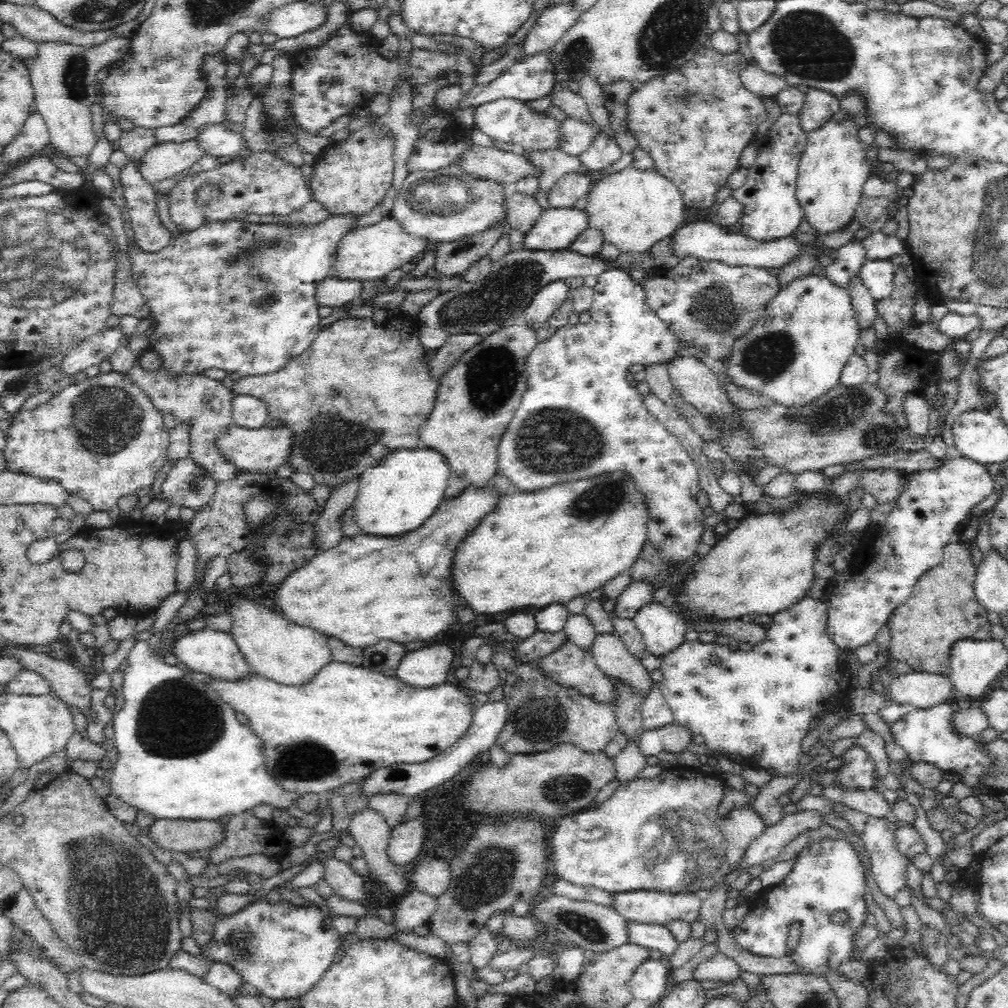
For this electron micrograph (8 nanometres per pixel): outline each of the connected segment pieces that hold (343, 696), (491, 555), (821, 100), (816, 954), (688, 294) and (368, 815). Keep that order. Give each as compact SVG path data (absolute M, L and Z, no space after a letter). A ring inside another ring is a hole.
M328 662L321 670L318 670L316 677L312 678L305 686L286 686L278 684L269 678L252 674L244 680L237 682L228 682L226 680L219 680L219 678L210 678L210 682L206 685L212 687L232 709L234 712L242 712L250 722L252 730L258 730L256 734L262 739L262 749L264 749L265 760L270 760L271 775L278 776L275 778L280 786L294 792L310 792L314 794L326 793L327 790L338 789L340 786L350 785L351 783L360 781L373 774L379 769L386 769L391 765L403 763L404 765L418 765L426 762L438 754L442 754L448 746L454 745L468 730L472 716L474 716L474 702L470 700L470 696L466 696L464 690L452 686L452 684L441 684L432 687L415 687L408 683L400 681L398 677L386 676L384 673L370 671L361 666L354 666L344 662Z
M625 473L602 474L595 478L584 478L574 482L564 482L550 488L535 490L532 492L522 491L513 496L502 495L490 512L479 520L469 533L458 543L454 562L452 562L452 586L454 592L478 614L502 614L504 610L520 610L526 606L544 608L549 604L566 604L570 599L577 596L586 597L587 593L597 588L602 588L606 582L617 575L629 571L635 560L639 557L643 546L647 542L646 510L643 497L637 492L633 480Z
M810 88L805 94L805 102L799 116L799 125L804 132L810 133L822 128L840 110L840 99L826 91Z
M815 837L812 843L808 844L808 847L798 855L788 876L785 876L780 884L774 885L774 889L770 892L766 892L764 902L756 904L756 908L752 908L750 913L744 916L740 925L731 931L731 938L737 946L741 946L743 950L756 956L782 958L787 952L786 940L790 927L792 924L798 923L801 927L801 936L797 946L792 953L788 954L788 957L792 957L792 961L796 961L796 964L802 967L800 973L812 973L820 977L826 973L836 972L842 961L857 957L855 950L853 950L854 933L871 922L864 901L866 892L868 892L868 887L866 886L864 867L862 867L862 862L851 844L843 839L819 841ZM842 910L846 911L850 917L848 922L834 924L831 920L832 914Z
M686 256L675 267L654 269L653 276L640 284L658 318L717 362L730 356L731 346L756 326L766 303L778 295L781 288L776 277L766 268L728 266L719 260Z
M367 809L352 818L348 833L364 851L363 857L370 868L368 874L375 876L379 887L386 888L391 894L405 894L410 887L405 865L398 865L388 857L392 830L381 815Z

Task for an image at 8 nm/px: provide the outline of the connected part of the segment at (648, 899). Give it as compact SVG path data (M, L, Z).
M632 890L612 894L612 908L628 923L667 926L670 922L682 920L692 925L698 919L702 898L693 892Z

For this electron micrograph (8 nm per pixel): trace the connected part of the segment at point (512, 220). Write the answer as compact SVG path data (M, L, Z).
M510 187L509 197L506 198L506 216L509 228L516 228L523 234L531 230L540 218L543 209L531 195L516 191Z

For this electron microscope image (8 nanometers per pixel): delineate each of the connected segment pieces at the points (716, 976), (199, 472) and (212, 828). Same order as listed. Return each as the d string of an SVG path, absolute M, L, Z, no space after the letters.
M718 951L716 954L695 966L693 978L702 982L704 980L722 980L733 982L740 978L743 970L739 964Z
M188 456L174 463L161 485L161 495L171 505L197 511L210 502L215 488L216 482Z
M156 819L148 829L148 839L166 852L193 854L224 842L224 823Z

